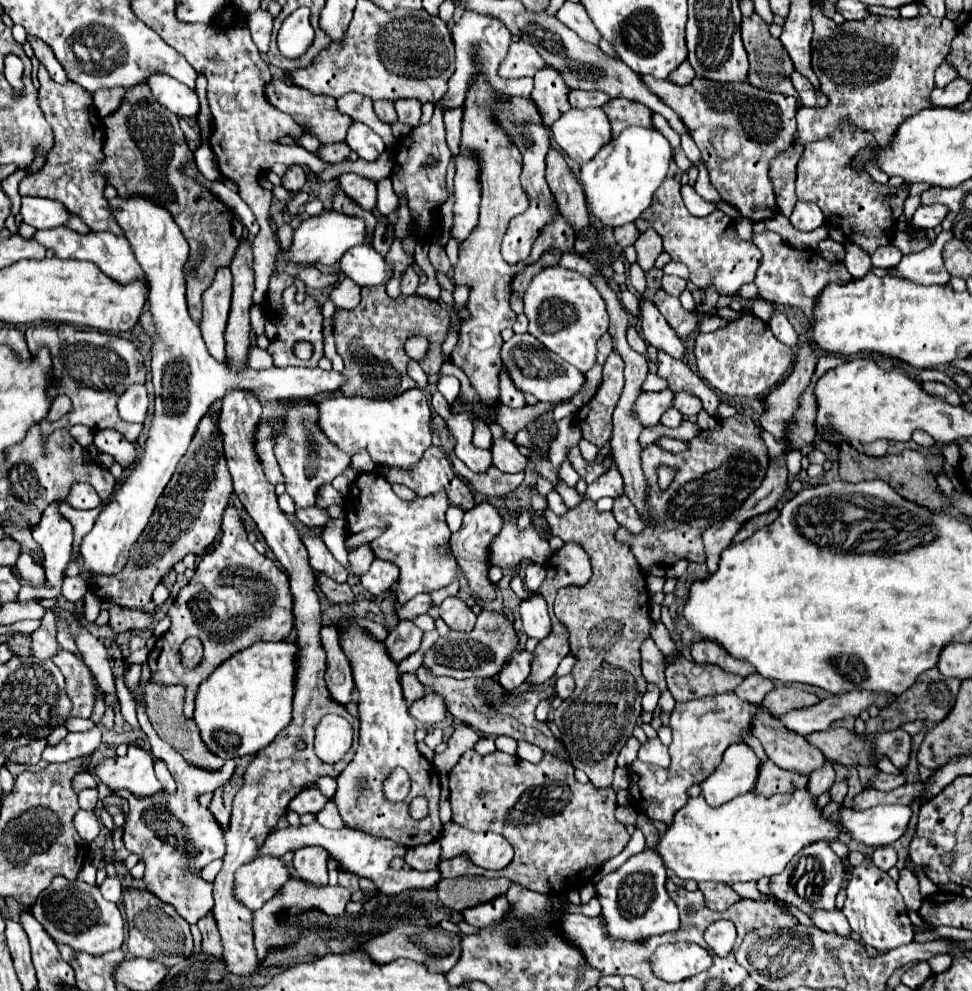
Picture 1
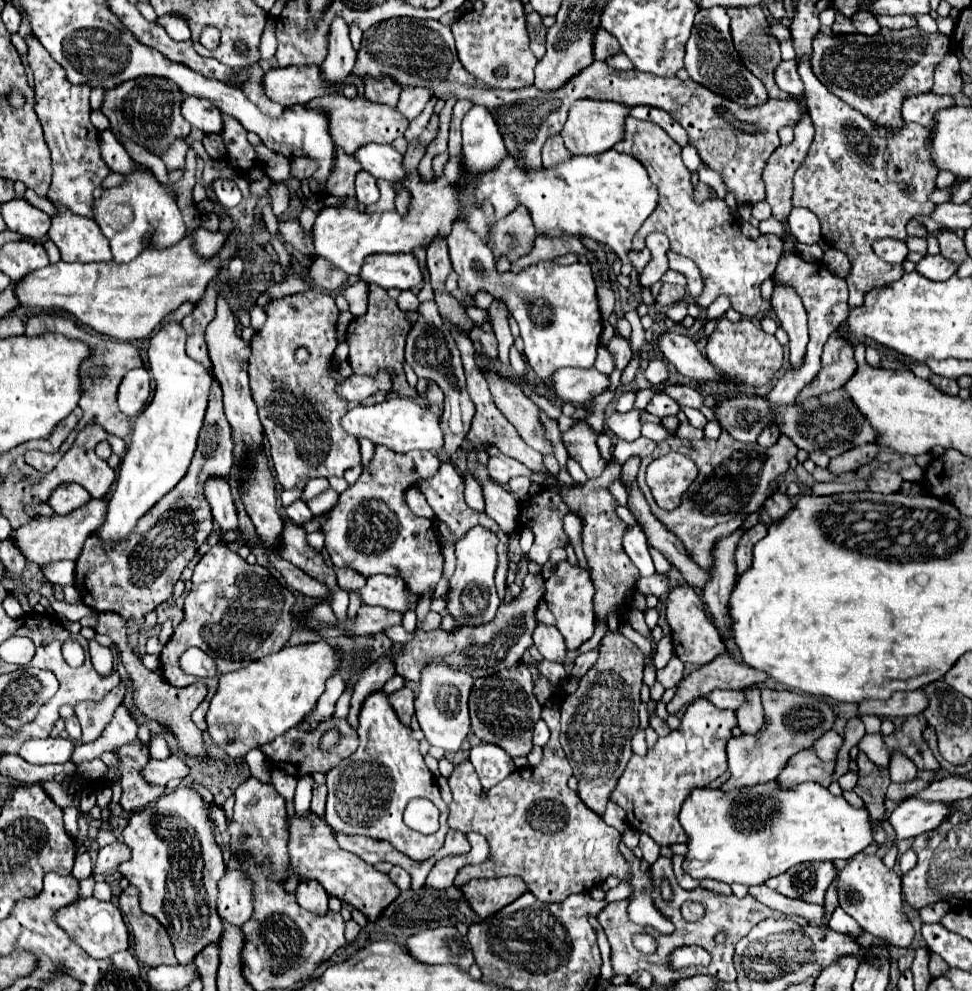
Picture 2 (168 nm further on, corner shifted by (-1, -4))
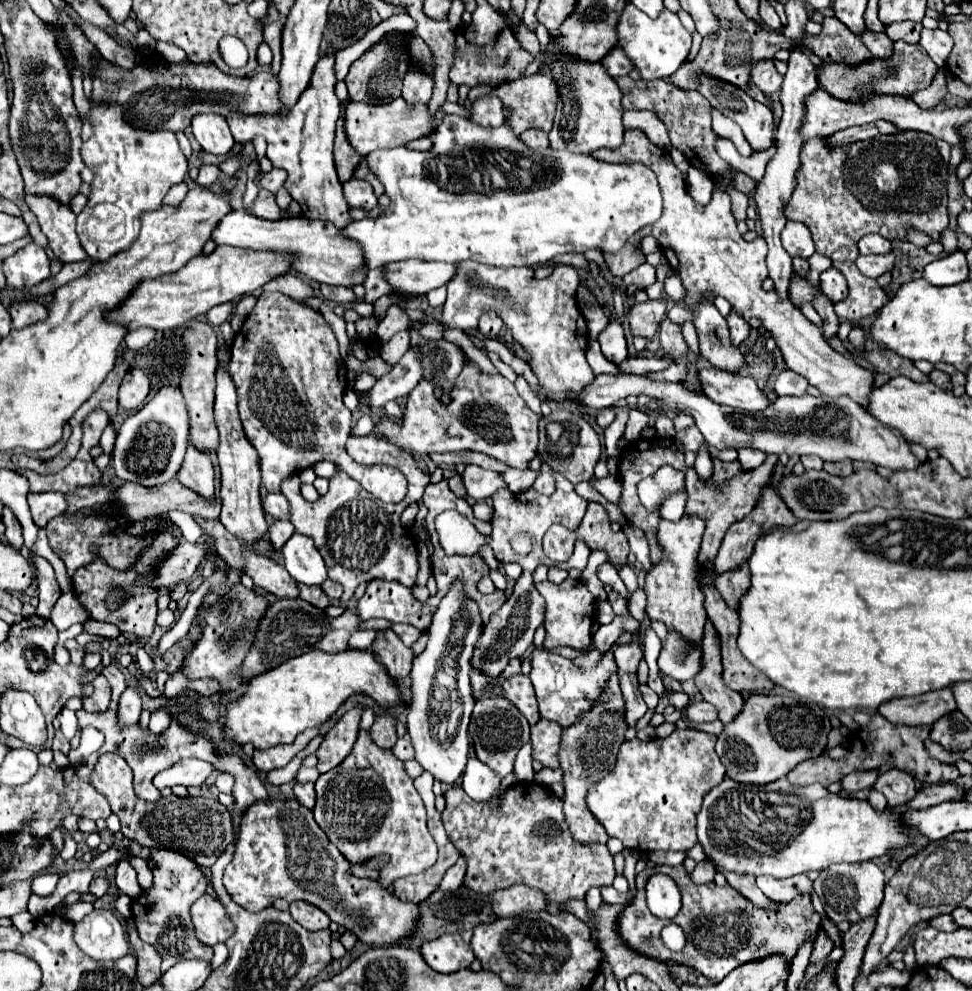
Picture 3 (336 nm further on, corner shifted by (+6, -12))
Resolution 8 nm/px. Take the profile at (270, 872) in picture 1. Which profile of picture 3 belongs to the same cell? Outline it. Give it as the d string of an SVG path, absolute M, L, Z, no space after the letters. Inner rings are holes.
M203 895L195 905L191 907L191 919L195 925L195 933L199 941L205 945L217 945L221 941L227 941L235 933L235 925L229 919L223 903L217 895Z

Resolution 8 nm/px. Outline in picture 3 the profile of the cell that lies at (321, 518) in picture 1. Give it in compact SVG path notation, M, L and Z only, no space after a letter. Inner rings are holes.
M269 493L265 499L263 499L263 509L273 515L275 519L283 519L287 521L289 519L289 501L287 497L283 497L281 493Z

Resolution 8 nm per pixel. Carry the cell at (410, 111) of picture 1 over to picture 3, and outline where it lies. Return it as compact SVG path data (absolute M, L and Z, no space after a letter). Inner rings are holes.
M409 71L403 79L401 97L409 105L427 105L431 99L431 89L433 89L433 77L427 77L427 73Z

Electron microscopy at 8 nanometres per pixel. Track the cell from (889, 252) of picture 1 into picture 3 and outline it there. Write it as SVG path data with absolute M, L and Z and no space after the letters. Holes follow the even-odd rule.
M867 235L859 241L861 255L887 255L891 253L891 243L879 235Z

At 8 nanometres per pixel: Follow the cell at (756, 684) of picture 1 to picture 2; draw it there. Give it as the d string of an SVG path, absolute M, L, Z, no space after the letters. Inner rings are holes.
M712 691L706 695L706 699L718 707L718 709L738 709L744 701L744 691Z

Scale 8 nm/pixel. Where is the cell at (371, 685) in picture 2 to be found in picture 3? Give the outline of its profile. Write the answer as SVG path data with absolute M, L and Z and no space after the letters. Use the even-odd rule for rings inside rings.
M355 705L325 735L325 741L321 743L321 747L315 753L319 759L319 763L317 763L319 773L327 773L327 771L335 769L351 753L353 743L355 743L357 733L359 733L361 713L363 713L363 707Z

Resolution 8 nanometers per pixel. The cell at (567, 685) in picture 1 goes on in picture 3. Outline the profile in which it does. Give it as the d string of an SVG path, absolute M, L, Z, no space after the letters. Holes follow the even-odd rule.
M615 617L613 623L601 625L601 627L597 629L597 633L593 635L593 647L595 647L597 651L601 651L601 653L603 653L603 651L609 651L609 647L615 643L615 639L621 635L623 629L637 631L637 629L639 629L639 623L637 623L633 617L629 617L627 621L623 621L623 617Z

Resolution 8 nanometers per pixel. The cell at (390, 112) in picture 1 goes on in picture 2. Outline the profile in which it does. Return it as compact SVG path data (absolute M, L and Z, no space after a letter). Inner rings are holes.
M366 77L364 81L364 95L376 103L396 105L400 91L402 91L402 85L398 85L398 81L390 81L388 77L382 77L382 79Z

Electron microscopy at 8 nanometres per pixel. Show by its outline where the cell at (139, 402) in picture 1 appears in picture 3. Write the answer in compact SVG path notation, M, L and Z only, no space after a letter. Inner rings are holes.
M129 369L119 387L119 405L127 411L137 411L143 407L149 393L149 379L141 369Z

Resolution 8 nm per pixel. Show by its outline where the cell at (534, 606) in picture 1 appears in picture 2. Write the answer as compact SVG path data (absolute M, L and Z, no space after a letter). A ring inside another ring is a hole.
M540 623L534 631L534 647L542 653L546 661L554 663L566 661L566 645L556 627L546 627Z

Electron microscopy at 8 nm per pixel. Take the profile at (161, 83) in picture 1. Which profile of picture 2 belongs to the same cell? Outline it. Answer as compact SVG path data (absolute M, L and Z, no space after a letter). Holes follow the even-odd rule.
M184 97L182 115L186 121L190 121L190 125L204 131L206 135L222 133L222 111L206 99Z

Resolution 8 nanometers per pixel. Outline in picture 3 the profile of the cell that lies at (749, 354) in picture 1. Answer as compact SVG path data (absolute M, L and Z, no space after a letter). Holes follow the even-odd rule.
M703 301L693 309L693 325L699 337L699 355L717 369L741 371L749 367L745 353L731 343L729 327L713 301Z

